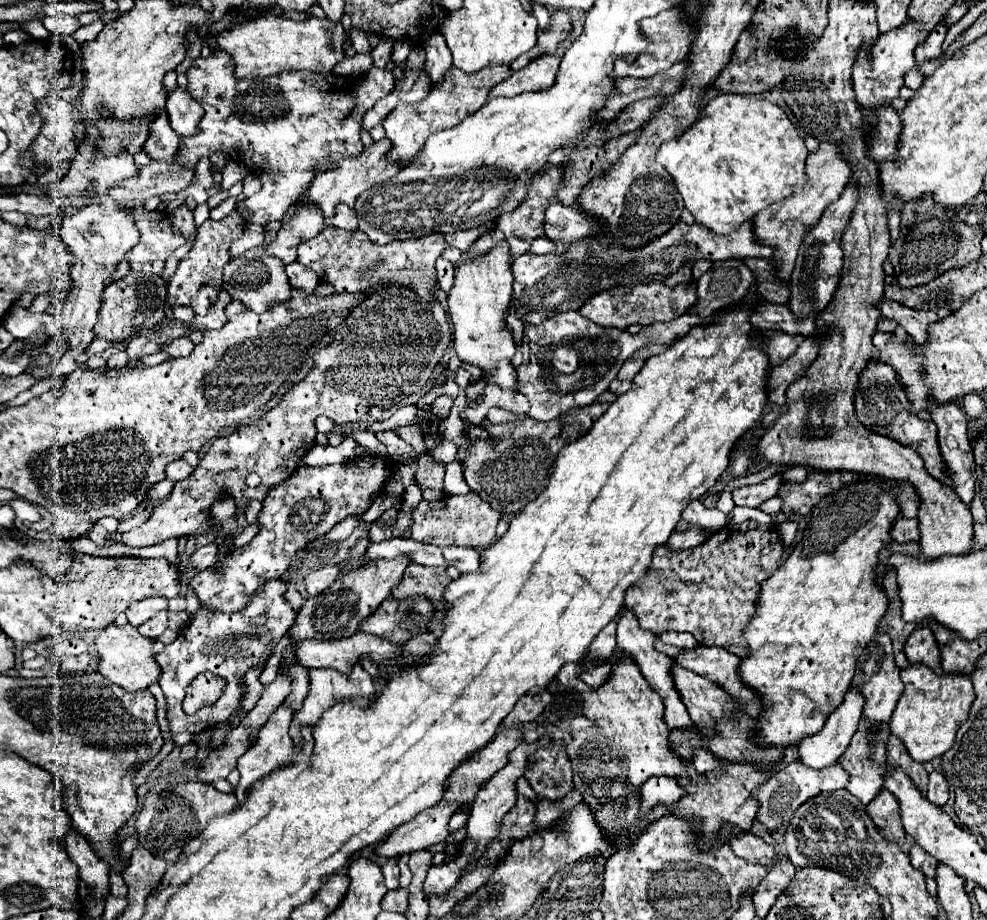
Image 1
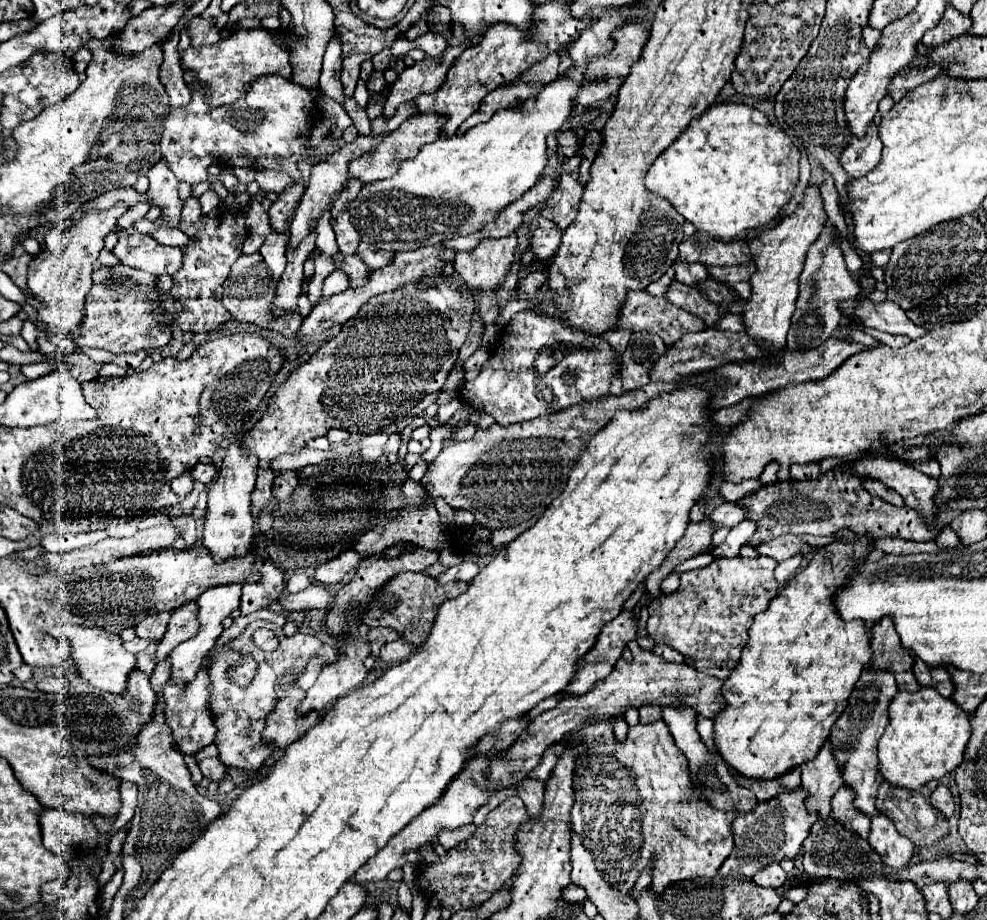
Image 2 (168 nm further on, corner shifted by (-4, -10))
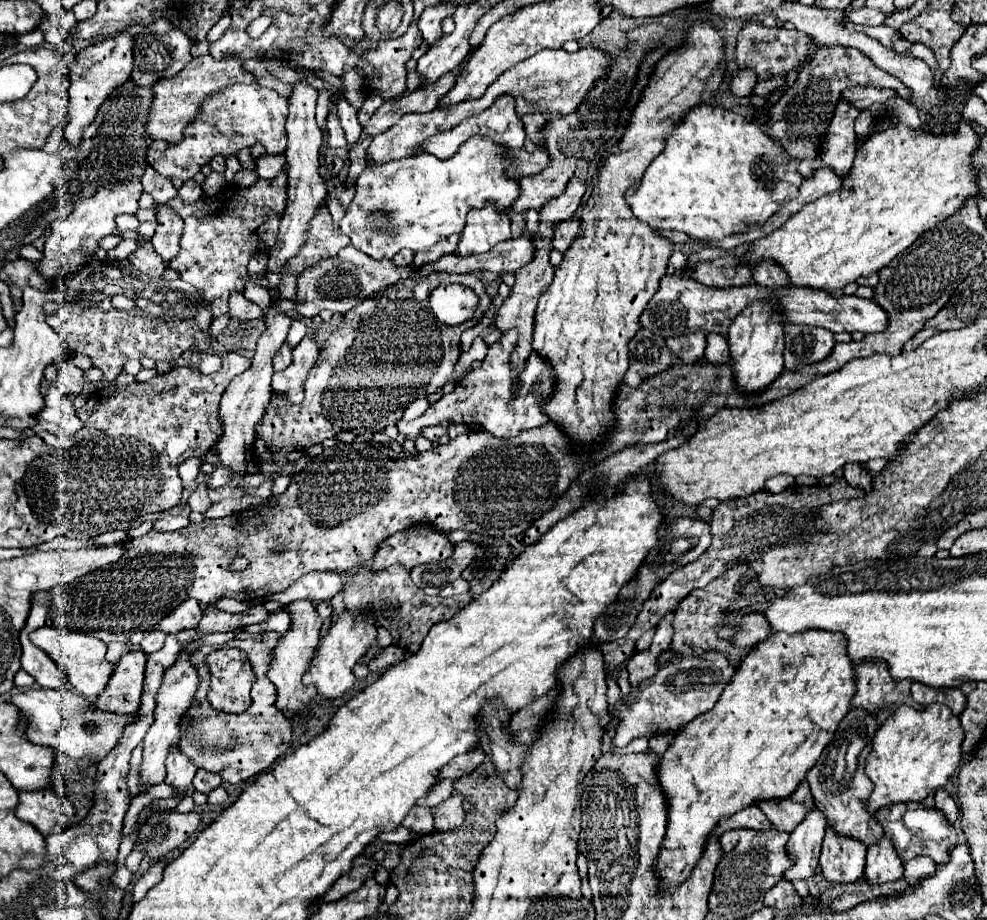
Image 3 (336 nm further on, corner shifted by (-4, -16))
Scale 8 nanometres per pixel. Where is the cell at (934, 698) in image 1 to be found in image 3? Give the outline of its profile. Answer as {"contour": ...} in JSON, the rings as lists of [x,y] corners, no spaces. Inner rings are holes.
{"contour":[[[930,704],[924,710],[900,706],[876,732],[874,752],[866,762],[866,774],[874,782],[868,810],[874,814],[882,806],[896,802],[922,802],[930,792],[942,788],[962,762],[964,730],[958,716],[946,704]]]}

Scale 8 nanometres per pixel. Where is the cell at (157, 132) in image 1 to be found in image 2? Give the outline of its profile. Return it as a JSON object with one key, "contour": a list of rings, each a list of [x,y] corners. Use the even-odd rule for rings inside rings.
{"contour":[[[158,162],[148,170],[148,200],[150,204],[158,206],[162,210],[160,220],[170,226],[178,228],[180,224],[180,212],[182,212],[182,200],[178,198],[178,178],[168,170],[166,162]]]}

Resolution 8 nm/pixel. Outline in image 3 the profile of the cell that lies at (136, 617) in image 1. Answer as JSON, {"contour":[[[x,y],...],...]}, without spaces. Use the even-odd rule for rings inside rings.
{"contour":[[[150,630],[150,632],[146,632],[144,634],[144,640],[142,640],[142,650],[146,652],[146,654],[150,654],[150,652],[154,652],[154,650],[160,650],[162,648],[162,644],[164,644],[164,640],[166,640],[166,634],[164,632],[160,632],[160,630]]]}

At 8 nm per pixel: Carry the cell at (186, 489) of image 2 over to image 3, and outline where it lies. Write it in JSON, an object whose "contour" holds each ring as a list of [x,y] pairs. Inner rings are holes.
{"contour":[[[190,458],[190,460],[182,462],[178,472],[180,472],[180,478],[182,478],[184,486],[192,484],[198,478],[198,474],[200,474],[200,458]]]}

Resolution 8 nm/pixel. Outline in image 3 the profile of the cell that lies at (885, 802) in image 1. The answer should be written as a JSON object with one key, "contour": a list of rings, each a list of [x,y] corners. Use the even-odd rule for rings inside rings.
{"contour":[[[884,836],[882,842],[868,848],[864,876],[872,884],[876,884],[876,882],[884,884],[890,880],[898,880],[902,874],[904,874],[904,864],[902,864],[900,856],[896,854],[888,836]]]}

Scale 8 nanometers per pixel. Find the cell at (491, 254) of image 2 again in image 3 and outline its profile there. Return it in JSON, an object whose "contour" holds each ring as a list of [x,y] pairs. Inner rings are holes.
{"contour":[[[494,206],[472,210],[466,220],[466,228],[460,234],[458,256],[486,254],[496,244],[510,240],[510,218],[498,212]]]}

